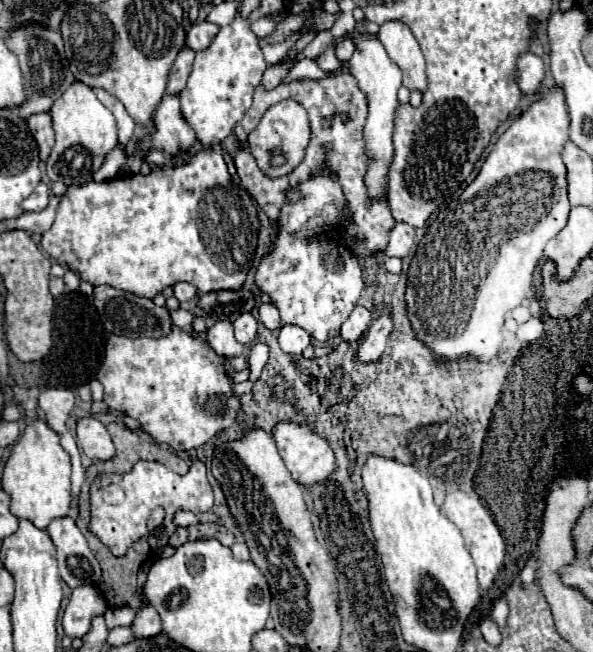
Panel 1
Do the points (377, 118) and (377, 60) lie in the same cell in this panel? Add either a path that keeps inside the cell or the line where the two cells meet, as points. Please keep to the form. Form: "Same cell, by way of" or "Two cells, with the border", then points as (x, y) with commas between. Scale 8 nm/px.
Same cell, by way of (379, 89)

